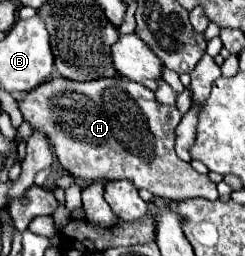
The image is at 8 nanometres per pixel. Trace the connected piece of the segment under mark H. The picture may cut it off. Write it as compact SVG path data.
M57 76L33 88L27 94L27 98L19 102L19 110L23 112L23 118L33 126L33 130L45 132L61 166L77 178L129 180L137 190L145 188L153 196L173 202L187 198L207 198L207 200L219 198L217 186L207 176L195 172L191 164L183 162L173 150L175 128L181 120L179 110L157 104L155 94L137 82L129 82L127 78L121 76L97 78L89 82L73 82Z

